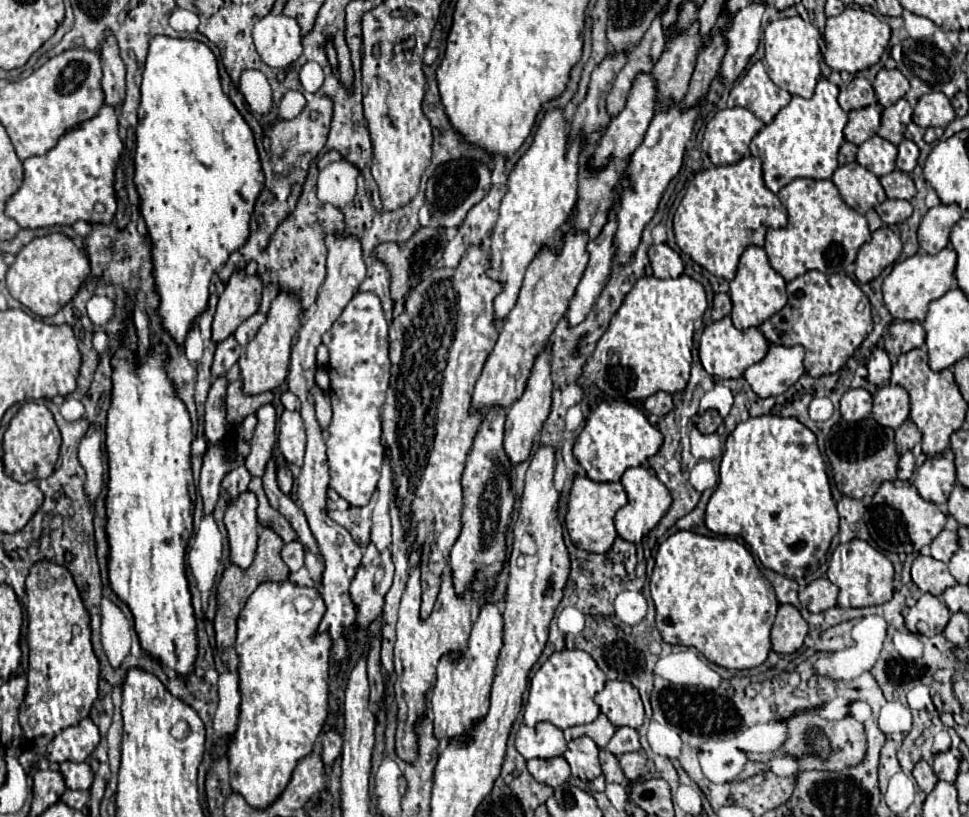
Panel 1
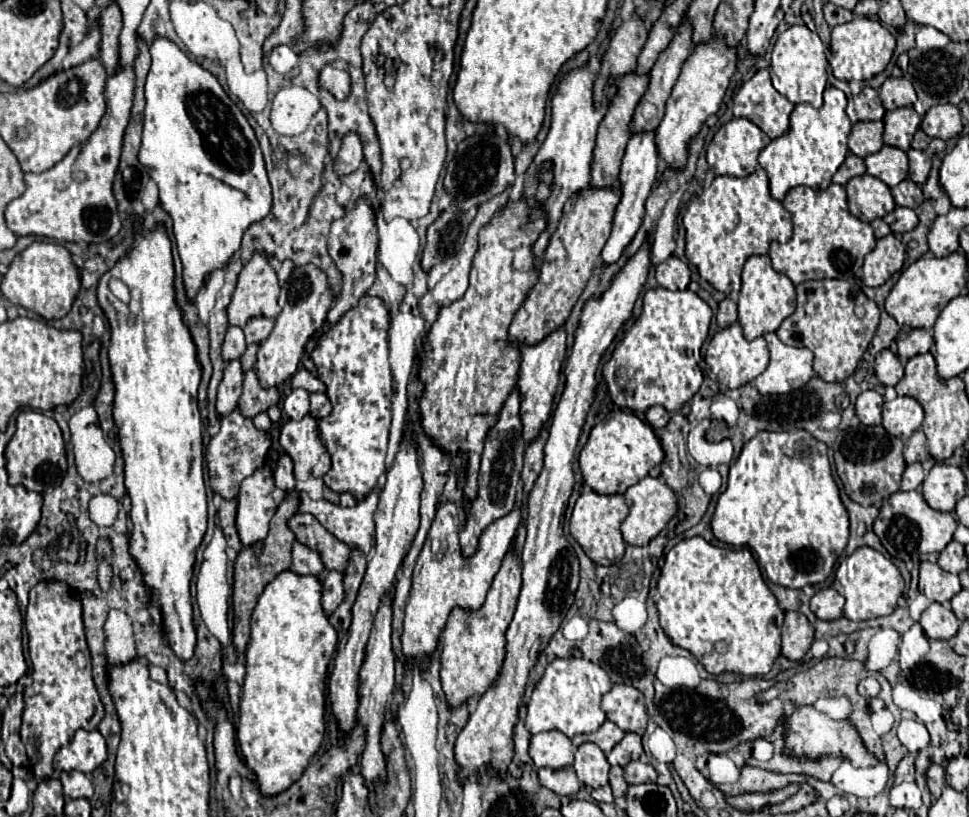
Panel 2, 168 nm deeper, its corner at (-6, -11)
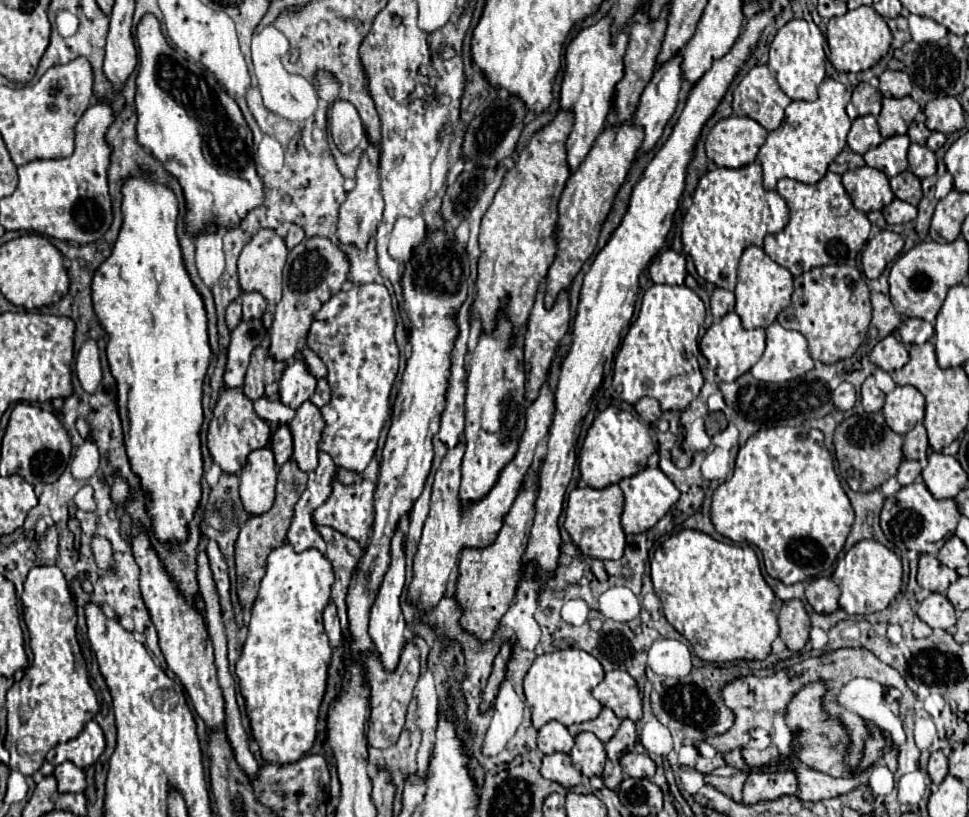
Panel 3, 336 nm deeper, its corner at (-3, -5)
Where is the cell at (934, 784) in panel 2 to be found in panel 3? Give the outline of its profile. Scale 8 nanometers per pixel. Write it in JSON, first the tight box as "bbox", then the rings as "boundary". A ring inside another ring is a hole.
{"bbox":[928,751,948,785],"boundary":[[[934,751],[930,755],[930,761],[928,761],[928,775],[930,775],[932,783],[940,785],[942,779],[946,777],[946,773],[948,773],[948,761],[946,761],[944,753],[942,751]]]}

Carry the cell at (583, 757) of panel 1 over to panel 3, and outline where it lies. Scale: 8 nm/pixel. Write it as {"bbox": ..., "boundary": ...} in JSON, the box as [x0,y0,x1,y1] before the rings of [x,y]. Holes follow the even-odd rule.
{"bbox":[570,733,606,777],"boundary":[[[578,733],[576,743],[570,751],[574,767],[584,775],[584,777],[594,777],[602,775],[604,763],[606,763],[606,751],[604,743],[592,735],[592,733]]]}

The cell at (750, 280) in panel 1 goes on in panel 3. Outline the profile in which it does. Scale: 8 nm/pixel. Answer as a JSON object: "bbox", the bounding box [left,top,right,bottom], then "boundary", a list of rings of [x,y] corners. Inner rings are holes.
{"bbox":[734,247,792,329],"boundary":[[[748,247],[738,265],[738,283],[734,290],[734,311],[742,319],[744,329],[758,329],[768,327],[776,321],[778,313],[790,305],[792,295],[792,275],[786,267],[772,261],[762,247]]]}

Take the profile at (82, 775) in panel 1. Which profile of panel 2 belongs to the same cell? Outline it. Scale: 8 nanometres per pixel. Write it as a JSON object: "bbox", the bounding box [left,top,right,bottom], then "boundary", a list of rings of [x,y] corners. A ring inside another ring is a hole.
{"bbox":[61,771,93,799],"boundary":[[[67,771],[61,773],[61,783],[63,783],[63,793],[67,797],[85,797],[91,799],[93,797],[93,785],[91,779],[87,775],[83,775],[81,771]]]}

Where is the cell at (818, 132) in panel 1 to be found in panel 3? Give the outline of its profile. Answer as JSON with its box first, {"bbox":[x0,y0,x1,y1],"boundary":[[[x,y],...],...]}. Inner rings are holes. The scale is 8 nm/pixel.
{"bbox":[758,77,850,191],"boundary":[[[826,77],[818,89],[816,101],[792,101],[786,107],[782,125],[768,133],[764,145],[758,151],[758,161],[764,169],[764,189],[774,191],[776,183],[784,177],[796,179],[800,183],[816,183],[826,175],[830,163],[846,145],[846,135],[850,131],[850,119],[846,115],[848,101],[850,93],[846,87],[832,77]]]}

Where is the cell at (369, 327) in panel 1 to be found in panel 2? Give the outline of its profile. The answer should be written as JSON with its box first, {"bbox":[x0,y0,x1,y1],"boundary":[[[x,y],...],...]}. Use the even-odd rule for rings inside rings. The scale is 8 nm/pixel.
{"bbox":[311,295,393,499],"boundary":[[[363,295],[353,309],[341,315],[341,319],[317,341],[317,347],[311,351],[317,377],[325,383],[325,393],[333,403],[333,411],[319,419],[321,437],[333,457],[333,465],[323,479],[333,491],[349,491],[355,499],[363,499],[371,489],[375,489],[377,479],[385,473],[393,397],[387,331],[389,311],[383,299]]]}

